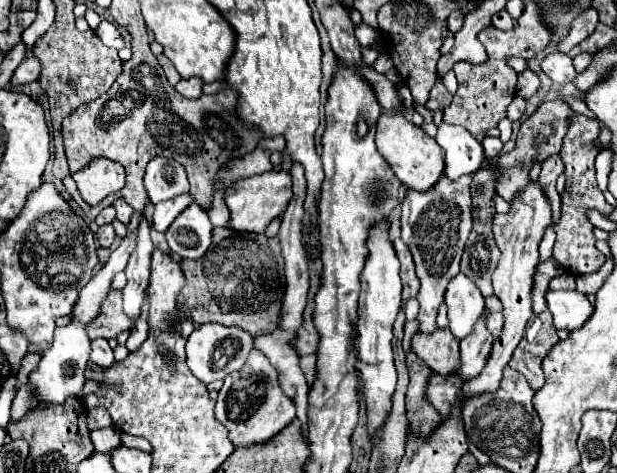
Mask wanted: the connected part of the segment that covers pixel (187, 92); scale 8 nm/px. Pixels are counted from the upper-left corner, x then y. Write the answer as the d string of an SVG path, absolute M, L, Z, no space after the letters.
M190 77L190 79L182 79L176 85L176 91L188 99L198 99L202 95L202 79L200 77Z

